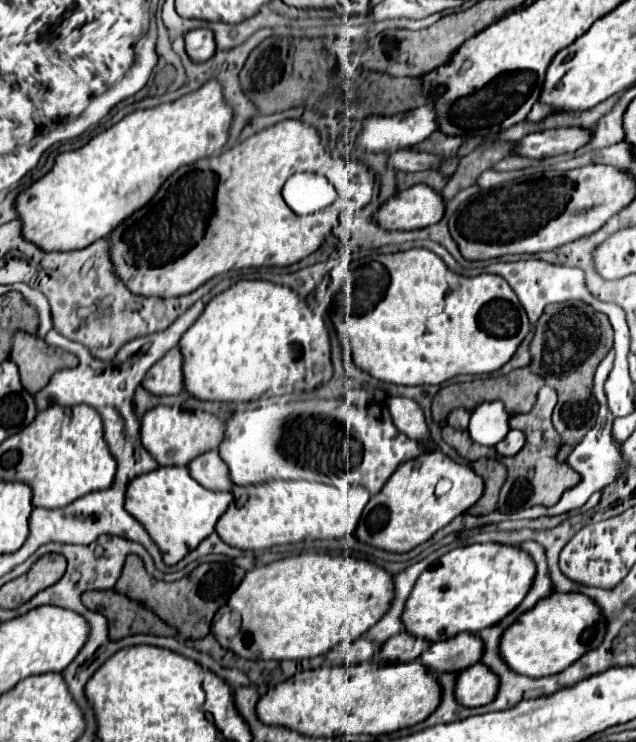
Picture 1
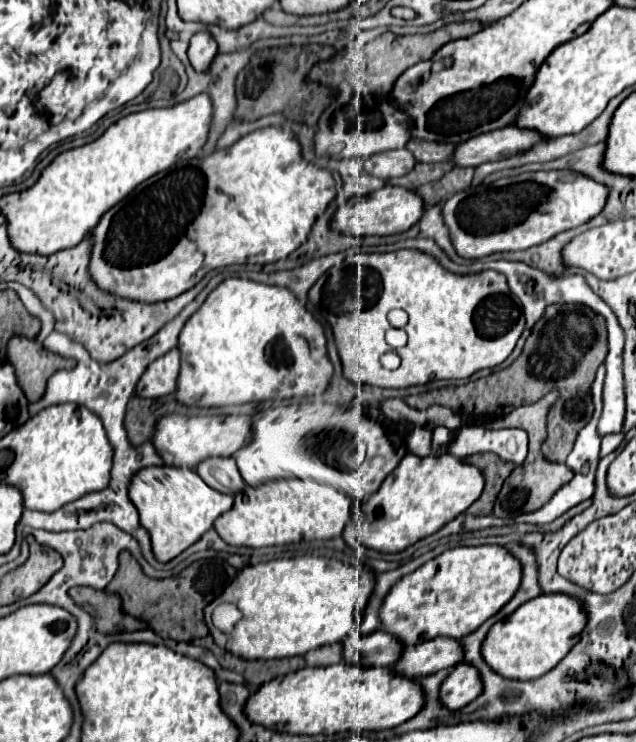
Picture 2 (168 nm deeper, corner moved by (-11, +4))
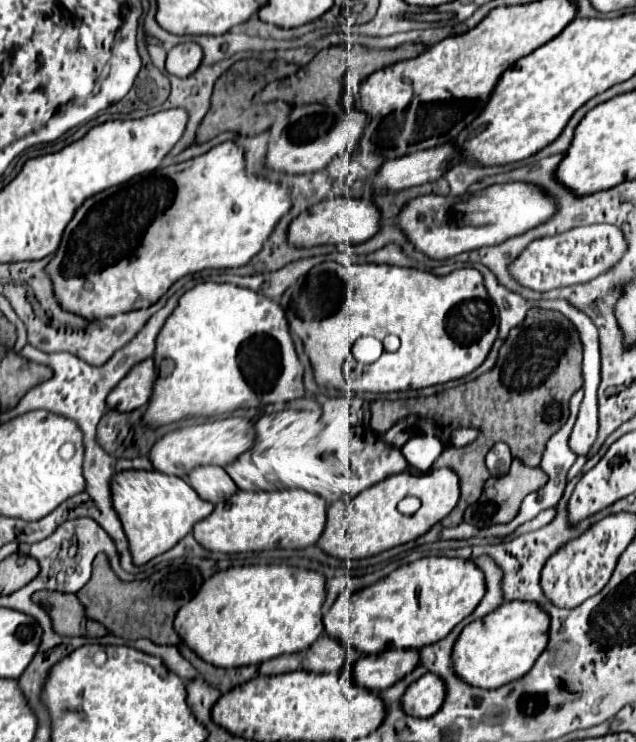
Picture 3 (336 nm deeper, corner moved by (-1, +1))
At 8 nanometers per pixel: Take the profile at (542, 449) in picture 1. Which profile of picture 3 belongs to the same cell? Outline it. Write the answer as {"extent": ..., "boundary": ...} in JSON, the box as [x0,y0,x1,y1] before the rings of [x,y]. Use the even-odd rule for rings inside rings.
{"extent":[464,459,548,527],"boundary":[[[514,459],[512,467],[506,475],[486,481],[482,497],[466,509],[464,521],[472,523],[476,527],[486,527],[486,525],[494,525],[494,523],[508,523],[518,515],[524,497],[530,495],[530,493],[536,493],[538,489],[542,489],[546,485],[546,481],[548,481],[548,475],[540,467],[528,467],[520,459]]]}

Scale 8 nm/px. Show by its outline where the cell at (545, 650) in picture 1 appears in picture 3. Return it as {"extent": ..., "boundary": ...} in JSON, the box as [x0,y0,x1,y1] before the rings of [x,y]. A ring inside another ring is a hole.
{"extent":[454,601,550,689],"boundary":[[[506,601],[498,611],[464,627],[454,647],[454,669],[458,675],[482,689],[496,689],[524,677],[546,649],[550,615],[532,601]]]}

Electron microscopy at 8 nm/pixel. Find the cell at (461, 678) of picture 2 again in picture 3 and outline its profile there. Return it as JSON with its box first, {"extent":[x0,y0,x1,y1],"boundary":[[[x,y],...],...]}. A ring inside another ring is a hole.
{"extent":[402,673,446,717],"boundary":[[[426,673],[406,689],[402,697],[404,711],[412,717],[432,717],[440,711],[446,699],[446,683],[434,673]]]}

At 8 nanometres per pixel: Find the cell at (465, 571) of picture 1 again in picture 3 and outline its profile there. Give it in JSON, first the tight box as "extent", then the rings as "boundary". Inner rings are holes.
{"extent":[324,557,486,655],"boundary":[[[424,557],[414,563],[402,565],[378,583],[360,589],[352,595],[348,607],[340,613],[332,607],[324,615],[324,629],[330,637],[342,639],[348,647],[372,655],[390,647],[398,649],[422,649],[430,643],[444,639],[462,619],[466,619],[486,595],[486,577],[482,569],[470,559],[450,559],[450,557]]]}

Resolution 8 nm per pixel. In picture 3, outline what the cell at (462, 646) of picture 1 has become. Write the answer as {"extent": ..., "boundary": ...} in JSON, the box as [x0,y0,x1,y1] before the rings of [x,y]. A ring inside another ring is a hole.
{"extent":[348,649,420,691],"boundary":[[[390,649],[376,655],[366,655],[348,665],[348,677],[354,679],[360,687],[384,691],[396,681],[404,679],[420,665],[420,655],[416,649],[402,651]]]}

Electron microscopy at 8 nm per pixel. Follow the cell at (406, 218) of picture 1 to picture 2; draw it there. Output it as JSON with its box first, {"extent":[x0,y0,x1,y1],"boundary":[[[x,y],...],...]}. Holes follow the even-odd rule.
{"extent":[330,186,424,236],"boundary":[[[384,186],[364,198],[354,198],[342,208],[336,210],[330,226],[336,232],[342,234],[352,234],[352,236],[386,236],[386,234],[396,234],[396,232],[406,232],[414,222],[420,220],[424,212],[422,198],[414,194],[412,190],[400,188],[400,186]]]}

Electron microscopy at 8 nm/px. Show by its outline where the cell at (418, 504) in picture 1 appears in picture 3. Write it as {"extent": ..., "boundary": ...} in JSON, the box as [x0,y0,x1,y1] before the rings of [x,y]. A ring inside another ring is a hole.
{"extent":[318,469,460,559],"boundary":[[[436,469],[418,475],[412,471],[402,471],[362,491],[362,495],[354,499],[344,497],[338,503],[330,505],[326,531],[322,533],[318,545],[322,547],[324,553],[342,559],[372,557],[424,535],[430,527],[440,523],[456,507],[458,499],[460,499],[460,479],[452,469]],[[408,495],[414,495],[422,501],[422,507],[414,515],[404,515],[398,511],[398,503]],[[348,515],[350,523],[354,523],[354,527],[350,527],[350,533],[348,533]]]}

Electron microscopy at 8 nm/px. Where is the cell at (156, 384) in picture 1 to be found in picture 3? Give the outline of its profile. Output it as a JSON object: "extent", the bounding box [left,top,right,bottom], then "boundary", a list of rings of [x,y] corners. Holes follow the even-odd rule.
{"extent":[108,357,158,411],"boundary":[[[152,357],[134,365],[122,383],[118,383],[118,387],[114,387],[114,391],[108,395],[108,407],[116,411],[134,411],[146,405],[150,401],[156,377],[158,373]]]}

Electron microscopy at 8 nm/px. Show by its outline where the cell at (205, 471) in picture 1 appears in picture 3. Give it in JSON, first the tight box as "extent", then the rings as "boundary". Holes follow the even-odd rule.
{"extent":[188,467,238,503],"boundary":[[[196,467],[188,475],[188,483],[194,487],[194,491],[210,503],[218,503],[222,499],[230,499],[238,491],[236,483],[230,479],[230,475],[222,467]]]}

